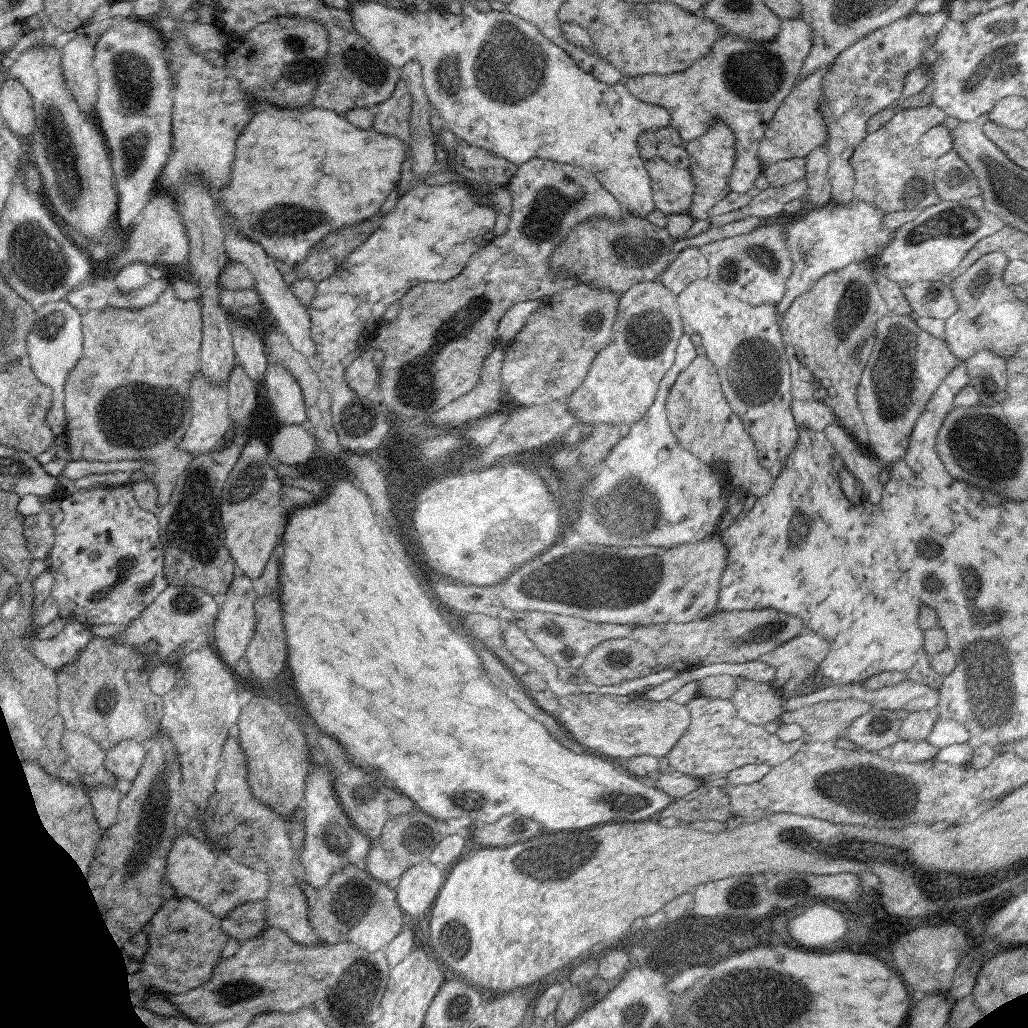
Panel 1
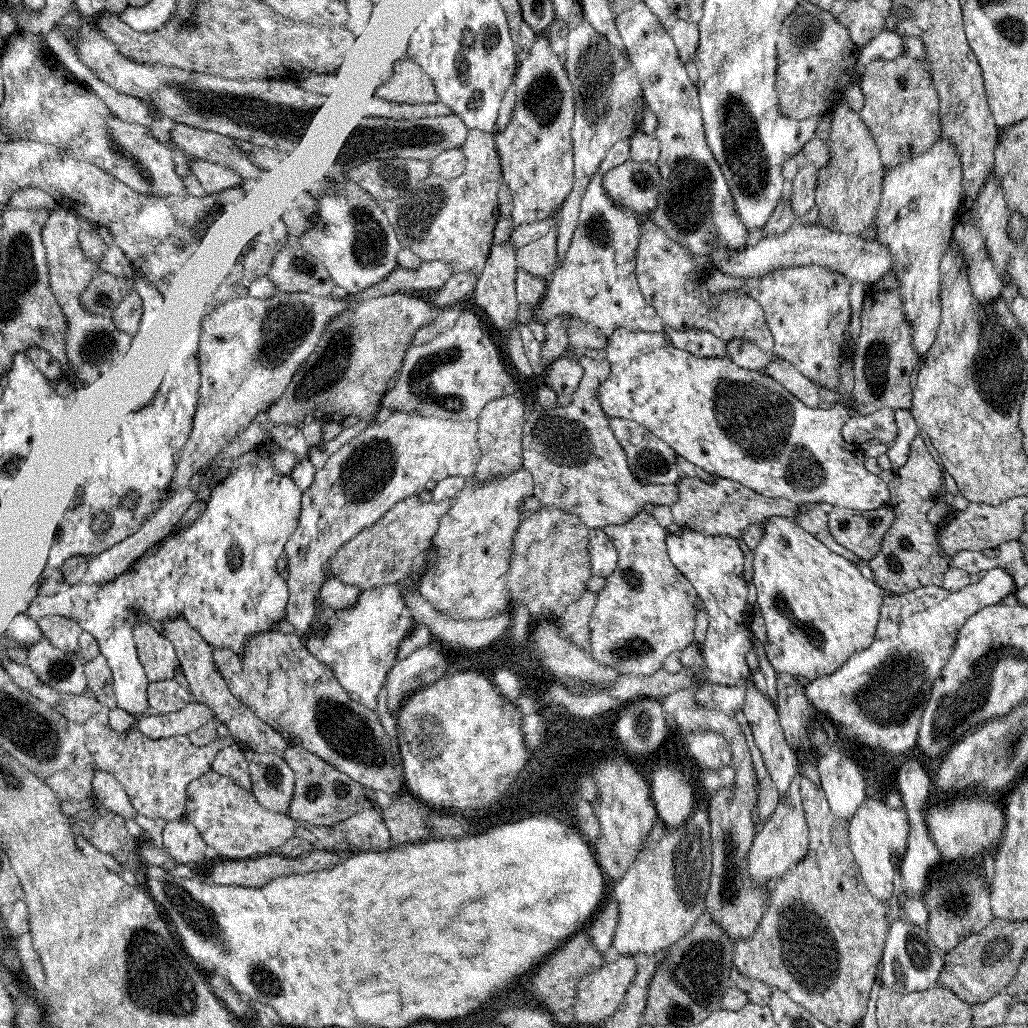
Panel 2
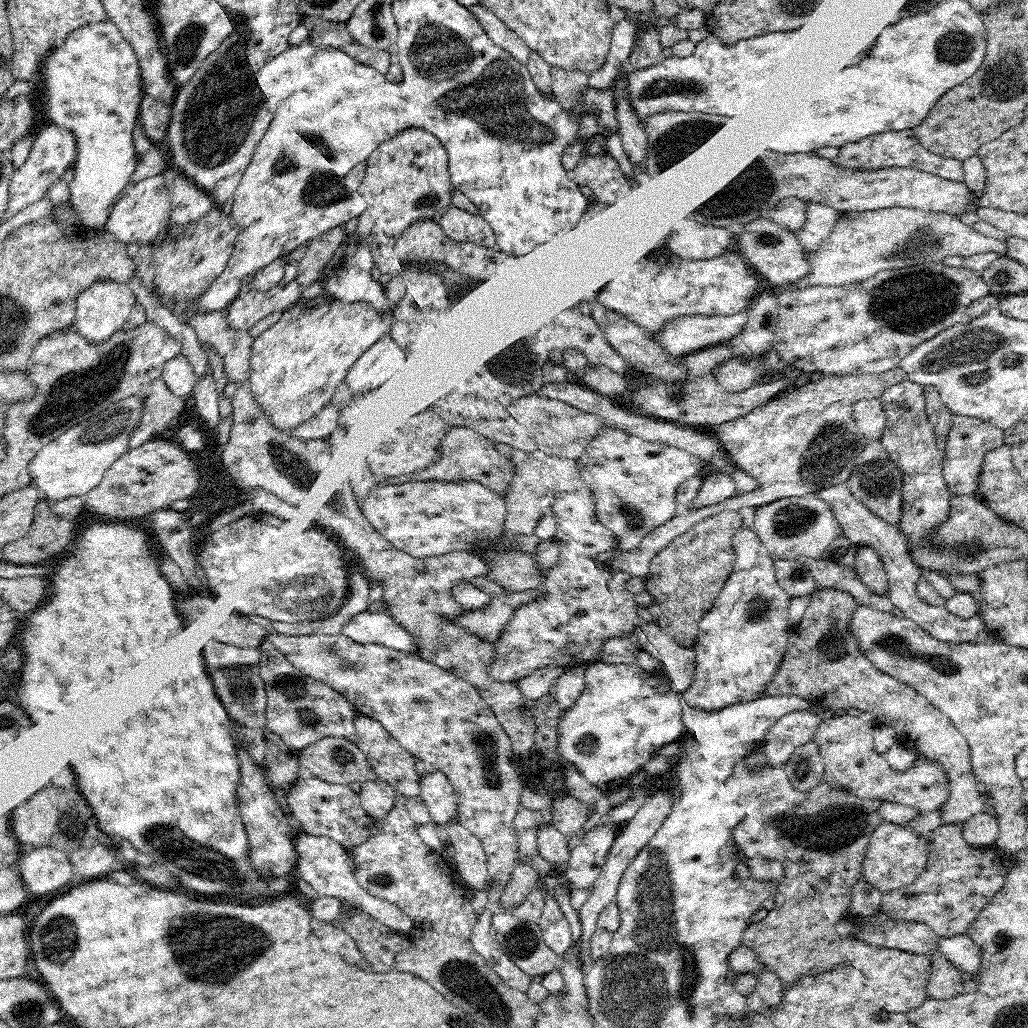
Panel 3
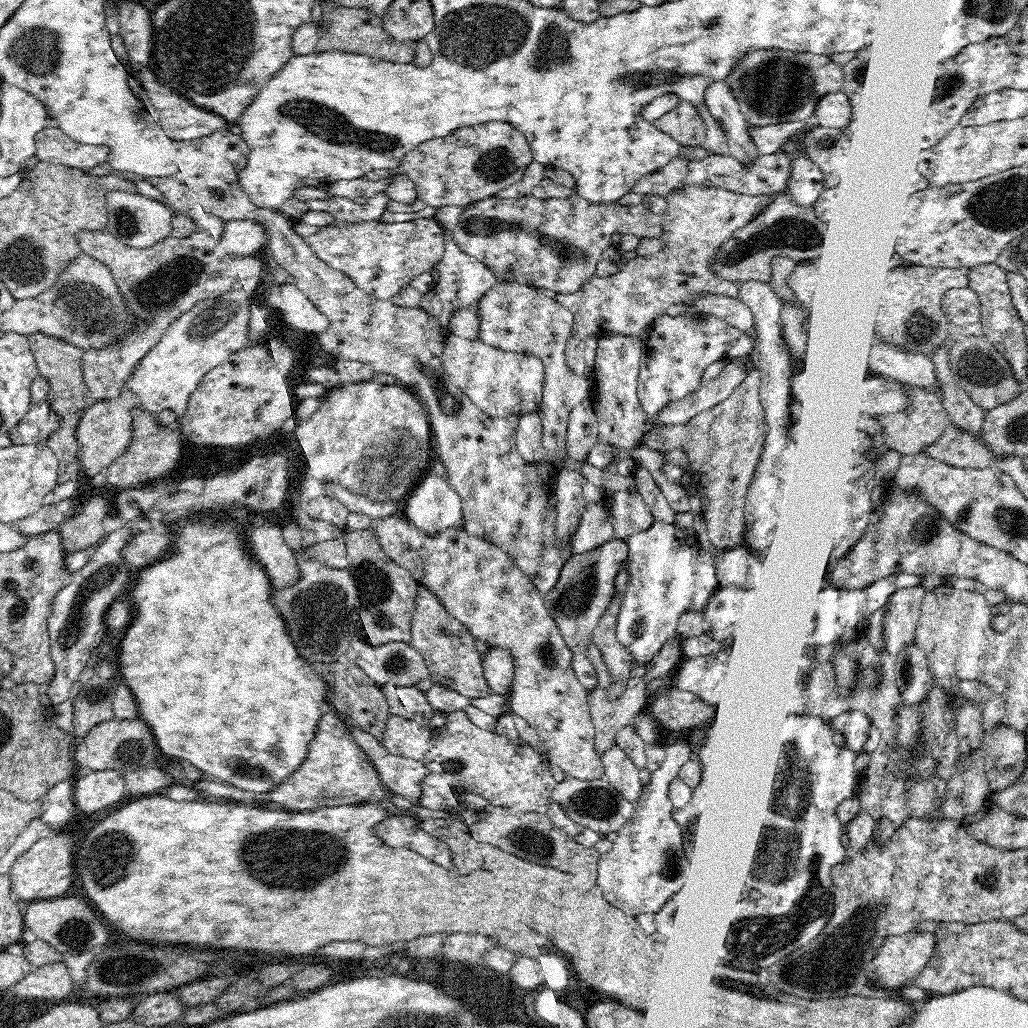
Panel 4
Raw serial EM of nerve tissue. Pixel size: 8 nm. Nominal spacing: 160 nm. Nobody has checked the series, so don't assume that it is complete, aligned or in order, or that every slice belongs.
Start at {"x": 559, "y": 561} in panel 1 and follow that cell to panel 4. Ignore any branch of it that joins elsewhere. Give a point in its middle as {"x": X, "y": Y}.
{"x": 498, "y": 606}

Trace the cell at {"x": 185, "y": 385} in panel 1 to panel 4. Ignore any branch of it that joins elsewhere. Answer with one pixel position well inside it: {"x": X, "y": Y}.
{"x": 33, "y": 234}

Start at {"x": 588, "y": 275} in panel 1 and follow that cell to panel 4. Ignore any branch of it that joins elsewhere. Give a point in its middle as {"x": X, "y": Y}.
{"x": 554, "y": 245}

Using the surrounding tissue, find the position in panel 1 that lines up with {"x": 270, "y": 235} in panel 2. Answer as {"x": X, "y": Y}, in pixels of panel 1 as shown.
{"x": 962, "y": 285}

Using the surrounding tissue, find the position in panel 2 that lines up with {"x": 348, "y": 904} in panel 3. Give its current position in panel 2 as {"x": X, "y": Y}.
{"x": 142, "y": 840}

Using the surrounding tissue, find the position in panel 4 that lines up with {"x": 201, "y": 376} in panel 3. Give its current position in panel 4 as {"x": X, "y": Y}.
{"x": 269, "y": 255}

